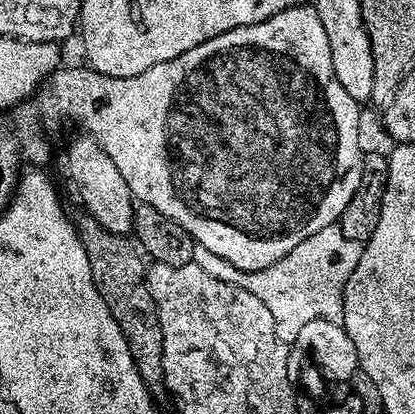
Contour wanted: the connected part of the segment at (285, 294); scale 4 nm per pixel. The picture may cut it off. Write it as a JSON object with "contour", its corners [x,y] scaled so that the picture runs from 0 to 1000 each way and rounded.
{"contour":[[[814,539],[783,546],[783,556],[764,556],[754,575],[735,575],[735,585],[706,594],[687,623],[658,633],[627,657],[583,657],[508,609],[489,609],[484,635],[492,652],[528,676],[547,676],[557,686],[600,700],[600,710],[619,710],[648,758],[658,758],[658,778],[667,797],[667,816],[694,836],[711,829],[716,807],[742,778],[827,778],[827,703],[831,681],[841,681],[841,662],[860,645],[875,611],[875,592],[831,575]]]}

